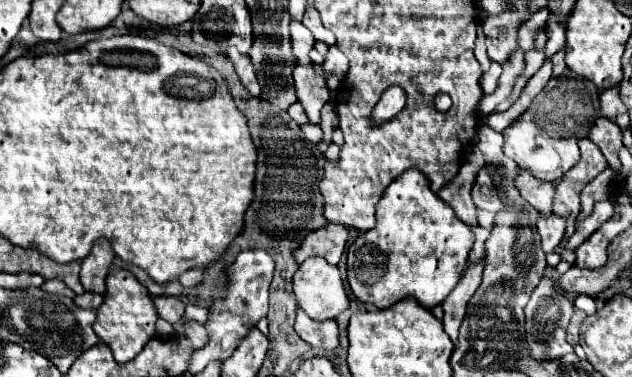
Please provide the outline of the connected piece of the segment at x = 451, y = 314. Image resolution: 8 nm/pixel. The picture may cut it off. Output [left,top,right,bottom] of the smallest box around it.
[443,262,483,346]

